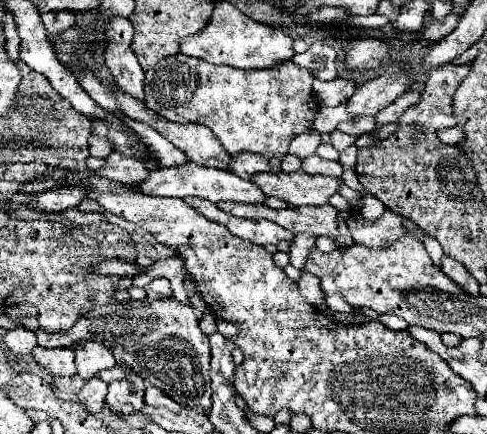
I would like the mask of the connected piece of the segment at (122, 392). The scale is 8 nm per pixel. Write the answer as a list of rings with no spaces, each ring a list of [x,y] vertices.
[[[125,367],[125,373],[127,373],[127,379],[109,383],[109,393],[105,403],[115,413],[135,413],[143,407],[145,381],[139,375],[135,375],[129,367]]]

